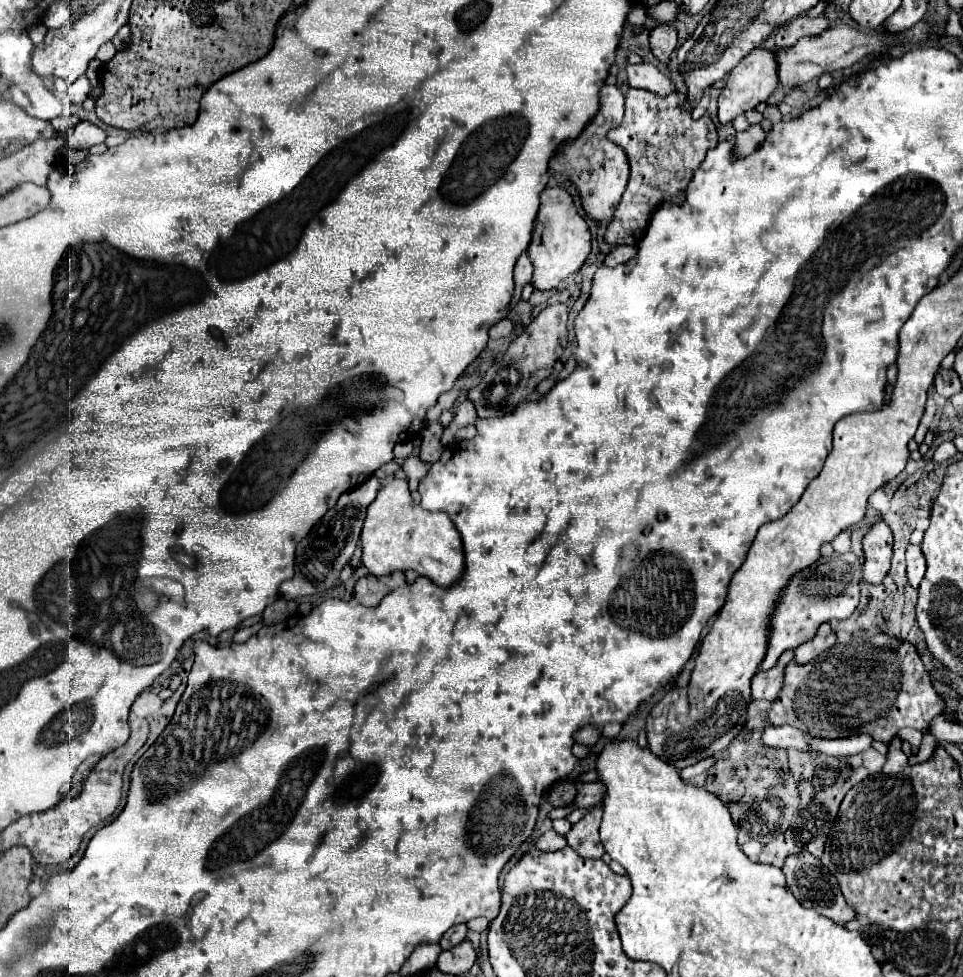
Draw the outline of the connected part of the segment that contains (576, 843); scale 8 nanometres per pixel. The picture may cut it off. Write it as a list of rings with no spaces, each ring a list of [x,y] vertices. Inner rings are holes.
[[[594,807],[578,823],[574,823],[566,835],[568,845],[584,859],[600,859],[604,855],[604,847],[598,837],[600,819],[602,819],[602,809]]]

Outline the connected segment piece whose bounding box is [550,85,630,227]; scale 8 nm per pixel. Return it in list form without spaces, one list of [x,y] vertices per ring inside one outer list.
[[[604,85],[600,93],[600,111],[588,123],[588,127],[576,137],[572,143],[560,147],[556,157],[550,161],[550,169],[564,173],[574,185],[582,201],[582,209],[586,215],[598,225],[608,225],[614,217],[614,211],[620,203],[620,197],[628,183],[628,161],[626,153],[618,149],[618,145],[610,145],[606,133],[624,119],[624,95],[616,85]]]

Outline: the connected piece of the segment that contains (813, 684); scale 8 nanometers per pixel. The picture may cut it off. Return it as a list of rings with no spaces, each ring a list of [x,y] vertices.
[[[884,633],[868,637],[868,639],[854,639],[850,643],[836,643],[816,659],[806,665],[798,665],[790,661],[784,673],[784,687],[778,697],[772,701],[768,719],[772,725],[792,725],[804,731],[810,737],[850,737],[858,733],[868,733],[876,741],[890,741],[900,727],[914,727],[918,731],[926,731],[932,717],[944,711],[944,701],[932,689],[930,675],[920,661],[920,655],[914,647]]]

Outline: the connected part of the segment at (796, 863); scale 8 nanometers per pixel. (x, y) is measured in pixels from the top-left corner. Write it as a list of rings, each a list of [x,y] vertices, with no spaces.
[[[800,851],[786,859],[782,871],[786,875],[786,887],[806,909],[814,909],[816,913],[832,919],[838,925],[846,925],[850,919],[854,919],[854,911],[850,909],[850,905],[846,905],[834,875],[820,863],[820,859],[816,859],[808,851]]]

